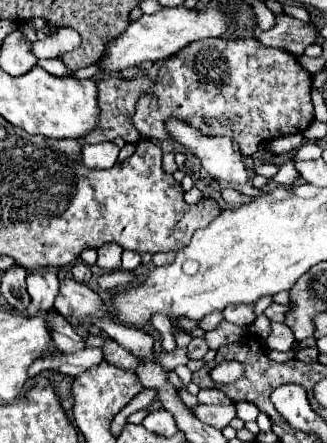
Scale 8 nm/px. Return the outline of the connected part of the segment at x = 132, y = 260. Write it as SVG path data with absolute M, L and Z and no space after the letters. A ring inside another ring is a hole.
M125 250L123 252L123 270L135 270L137 266L141 264L141 256L139 256L139 252L131 252L131 250Z

